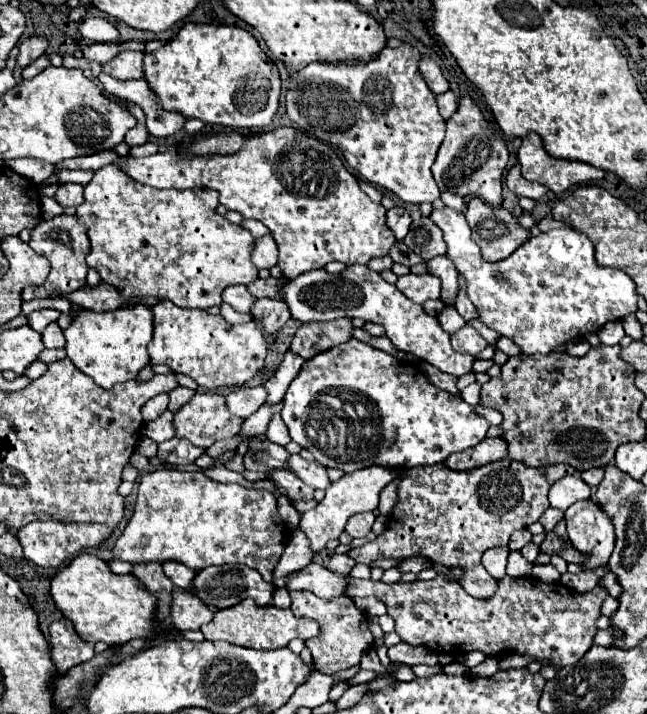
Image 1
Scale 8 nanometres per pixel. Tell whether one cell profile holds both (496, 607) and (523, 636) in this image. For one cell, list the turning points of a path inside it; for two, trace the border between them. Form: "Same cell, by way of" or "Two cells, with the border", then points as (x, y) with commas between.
Same cell, by way of (518, 629)

